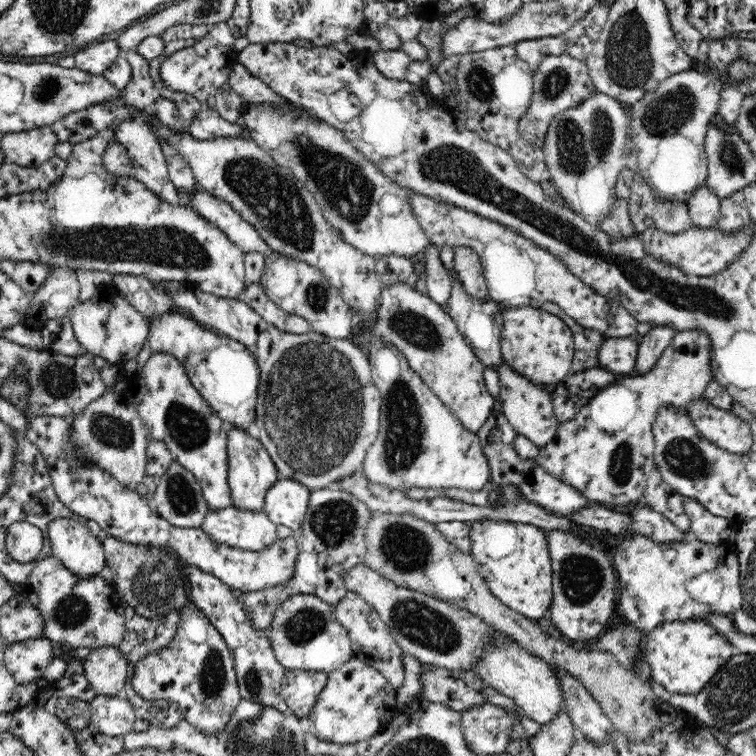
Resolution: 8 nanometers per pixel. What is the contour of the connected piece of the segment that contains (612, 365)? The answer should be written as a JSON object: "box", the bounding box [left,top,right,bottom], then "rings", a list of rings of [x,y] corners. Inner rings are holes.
{"box":[597,336,638,375],"rings":[[[637,336],[626,338],[606,337],[598,348],[597,366],[619,375],[632,372],[634,364],[636,364],[638,344]]]}

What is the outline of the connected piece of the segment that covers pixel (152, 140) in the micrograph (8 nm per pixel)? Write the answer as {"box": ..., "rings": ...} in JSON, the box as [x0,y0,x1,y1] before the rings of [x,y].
{"box":[114,112,180,204],"rings":[[[137,112],[132,118],[124,119],[116,128],[114,128],[114,141],[120,143],[128,157],[130,157],[130,165],[132,165],[132,173],[142,184],[146,185],[152,192],[158,194],[162,200],[170,204],[179,204],[180,197],[174,183],[170,181],[166,159],[160,143],[154,132],[150,129],[146,121],[144,121],[144,113]]]}

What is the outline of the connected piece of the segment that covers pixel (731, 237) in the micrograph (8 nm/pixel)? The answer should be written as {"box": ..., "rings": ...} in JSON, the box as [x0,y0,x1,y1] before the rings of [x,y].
{"box":[640,220,753,277],"rings":[[[750,220],[746,226],[732,232],[722,232],[717,226],[712,229],[693,226],[680,234],[670,234],[652,226],[640,234],[640,239],[644,249],[652,257],[678,267],[685,274],[710,277],[722,274],[734,260],[738,260],[744,254],[753,237],[753,224]]]}

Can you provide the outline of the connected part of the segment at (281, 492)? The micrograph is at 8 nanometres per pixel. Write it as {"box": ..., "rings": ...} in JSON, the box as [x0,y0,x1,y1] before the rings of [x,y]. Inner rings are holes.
{"box":[263,479,310,532],"rings":[[[280,479],[270,486],[264,496],[263,511],[274,525],[282,525],[292,529],[294,532],[303,524],[308,508],[310,490],[294,479]]]}

